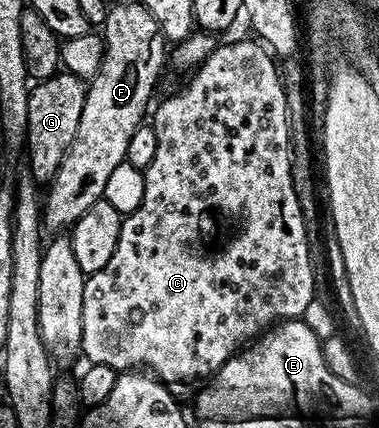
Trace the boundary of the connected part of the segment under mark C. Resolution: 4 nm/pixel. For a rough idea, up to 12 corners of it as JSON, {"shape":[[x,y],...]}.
{"shape":[[218,44],[80,352],[178,399],[315,298],[283,77]]}

